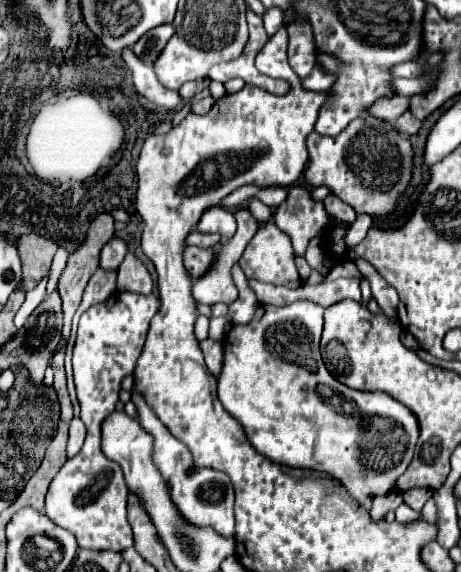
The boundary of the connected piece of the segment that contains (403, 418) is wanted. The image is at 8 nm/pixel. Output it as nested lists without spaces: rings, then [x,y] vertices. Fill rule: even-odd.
[[[299,300],[287,308],[259,306],[251,324],[233,326],[223,342],[225,358],[221,376],[217,378],[217,396],[225,410],[243,424],[245,434],[257,452],[285,466],[329,472],[369,510],[371,500],[395,490],[397,478],[407,470],[419,438],[417,416],[389,394],[357,392],[335,380],[319,354],[321,330],[323,308],[313,302]],[[329,394],[357,402],[357,418],[337,414],[337,410],[329,406]],[[373,416],[397,422],[409,438],[409,452],[403,454],[401,466],[391,466],[391,470],[381,474],[361,466],[361,430],[365,430],[365,422]]]

